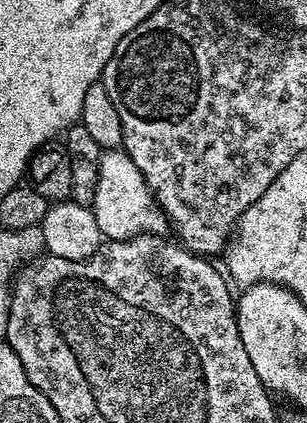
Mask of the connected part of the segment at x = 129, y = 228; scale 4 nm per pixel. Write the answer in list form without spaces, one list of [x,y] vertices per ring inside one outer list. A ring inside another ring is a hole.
[[[121,148],[104,151],[101,155],[91,209],[101,229],[102,239],[110,242],[127,240],[140,234],[165,236],[171,230],[169,219],[153,199],[153,193],[143,180],[139,168],[135,168],[135,164]]]

